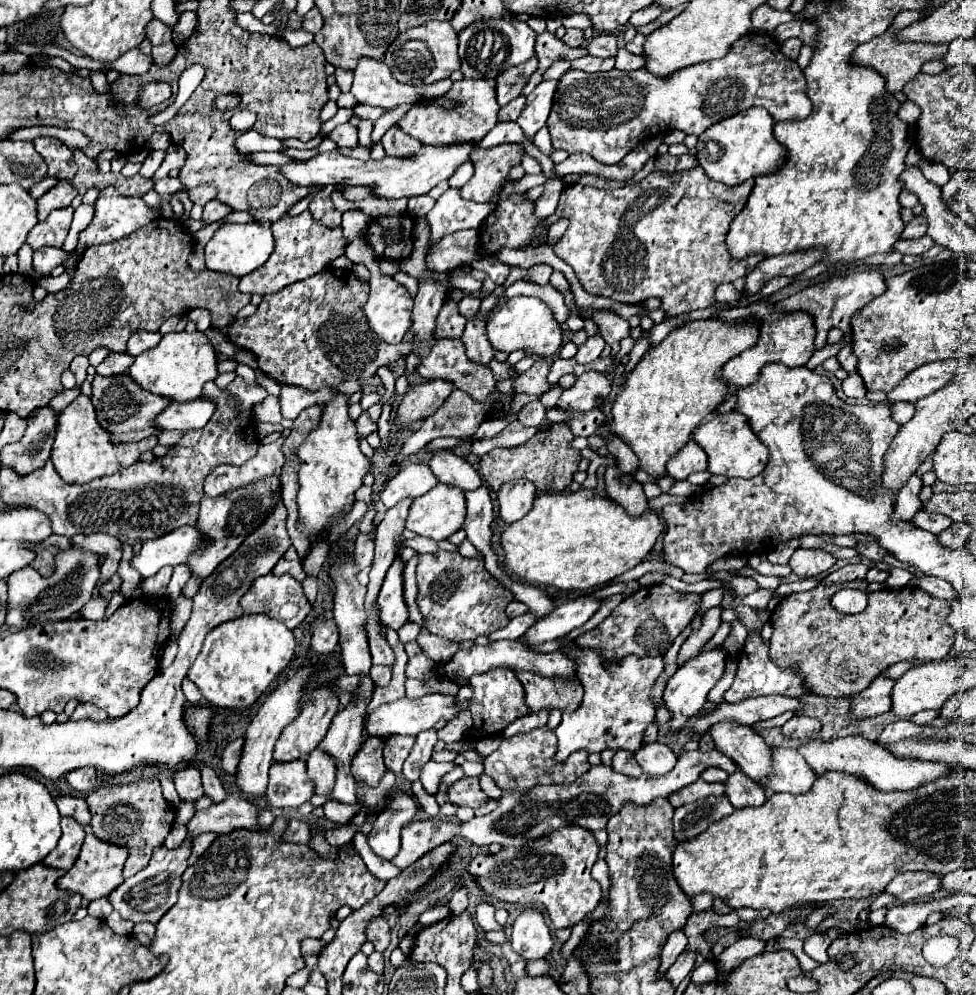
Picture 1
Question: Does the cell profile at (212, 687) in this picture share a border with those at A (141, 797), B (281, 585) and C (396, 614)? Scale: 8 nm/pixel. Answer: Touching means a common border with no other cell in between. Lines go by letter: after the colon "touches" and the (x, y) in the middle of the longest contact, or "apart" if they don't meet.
A: apart
B: touches (271, 617)
C: apart

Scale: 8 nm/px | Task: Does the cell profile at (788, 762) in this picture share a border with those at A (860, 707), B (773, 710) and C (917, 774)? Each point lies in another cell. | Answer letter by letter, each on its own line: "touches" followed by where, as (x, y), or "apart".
A: apart
B: apart
C: touches (806, 762)

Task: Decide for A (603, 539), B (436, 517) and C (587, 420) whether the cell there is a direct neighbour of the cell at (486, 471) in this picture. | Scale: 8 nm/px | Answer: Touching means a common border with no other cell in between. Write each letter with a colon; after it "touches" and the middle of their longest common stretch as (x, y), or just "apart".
A: touches (551, 491)
B: apart
C: touches (570, 430)

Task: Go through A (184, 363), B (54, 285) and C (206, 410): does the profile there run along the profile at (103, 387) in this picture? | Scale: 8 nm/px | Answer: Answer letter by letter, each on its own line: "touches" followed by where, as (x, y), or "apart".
A: touches (147, 389)
B: apart
C: touches (156, 416)

